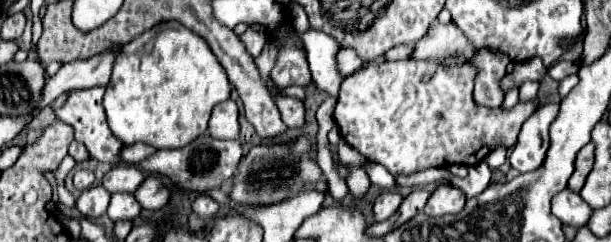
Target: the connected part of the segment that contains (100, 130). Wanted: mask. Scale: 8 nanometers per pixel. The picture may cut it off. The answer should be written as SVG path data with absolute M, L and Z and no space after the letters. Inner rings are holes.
M104 86L72 90L66 104L62 108L56 108L56 116L74 128L76 140L88 148L90 156L94 156L100 162L110 162L110 164L114 162L116 164L118 162L118 150L122 148L122 142L112 134L112 130L106 124L102 96L104 96Z

